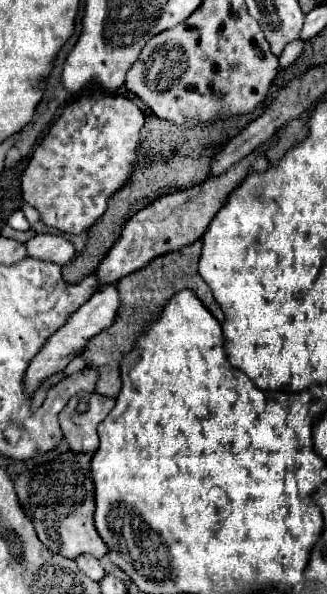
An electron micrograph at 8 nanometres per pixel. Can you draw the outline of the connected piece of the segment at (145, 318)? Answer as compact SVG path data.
M197 239L195 243L183 247L181 251L161 255L161 257L153 259L151 263L147 263L143 269L119 279L117 285L119 285L119 291L121 291L121 311L117 315L117 323L113 323L113 327L109 327L109 331L103 331L101 335L93 337L87 345L87 349L83 351L83 357L87 359L87 367L99 369L99 381L97 381L97 389L95 389L97 393L107 395L107 397L117 397L119 395L119 391L121 391L121 371L119 371L121 359L137 345L137 339L157 319L157 315L161 313L165 303L175 293L179 293L181 289L191 289L199 297L199 301L211 311L211 315L219 323L223 323L223 311L215 303L209 285L201 279L201 275L197 271L201 249L203 249L201 239Z

